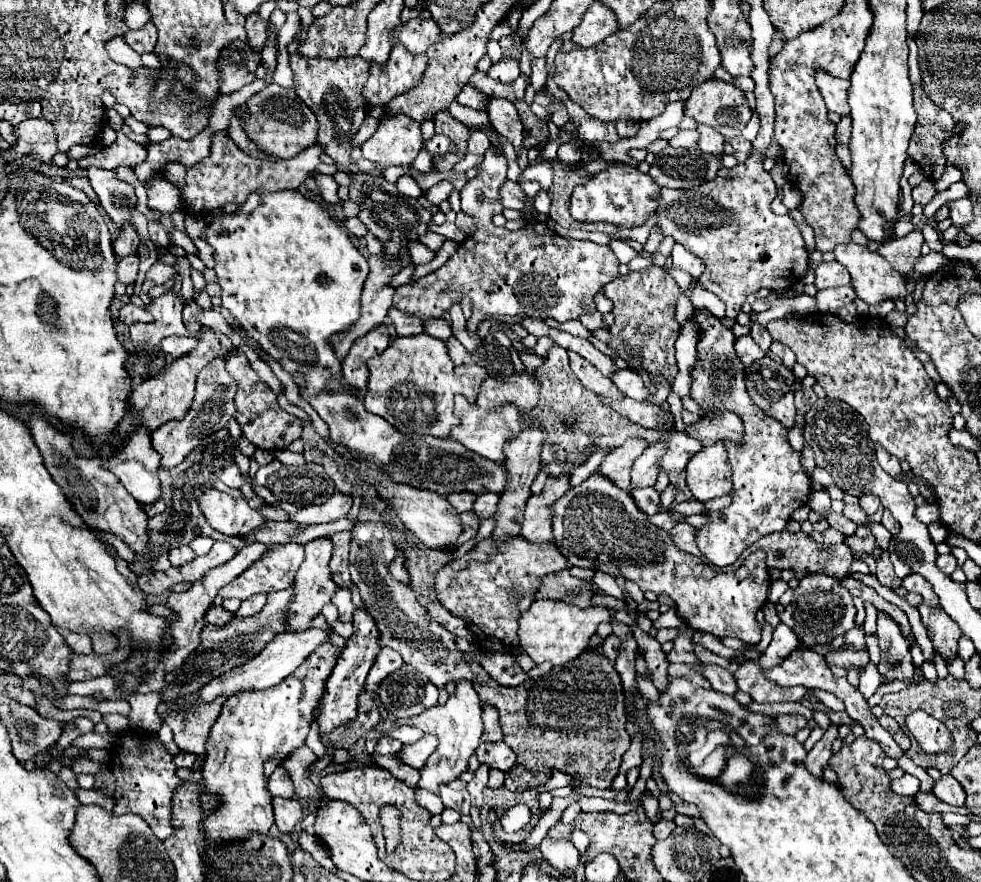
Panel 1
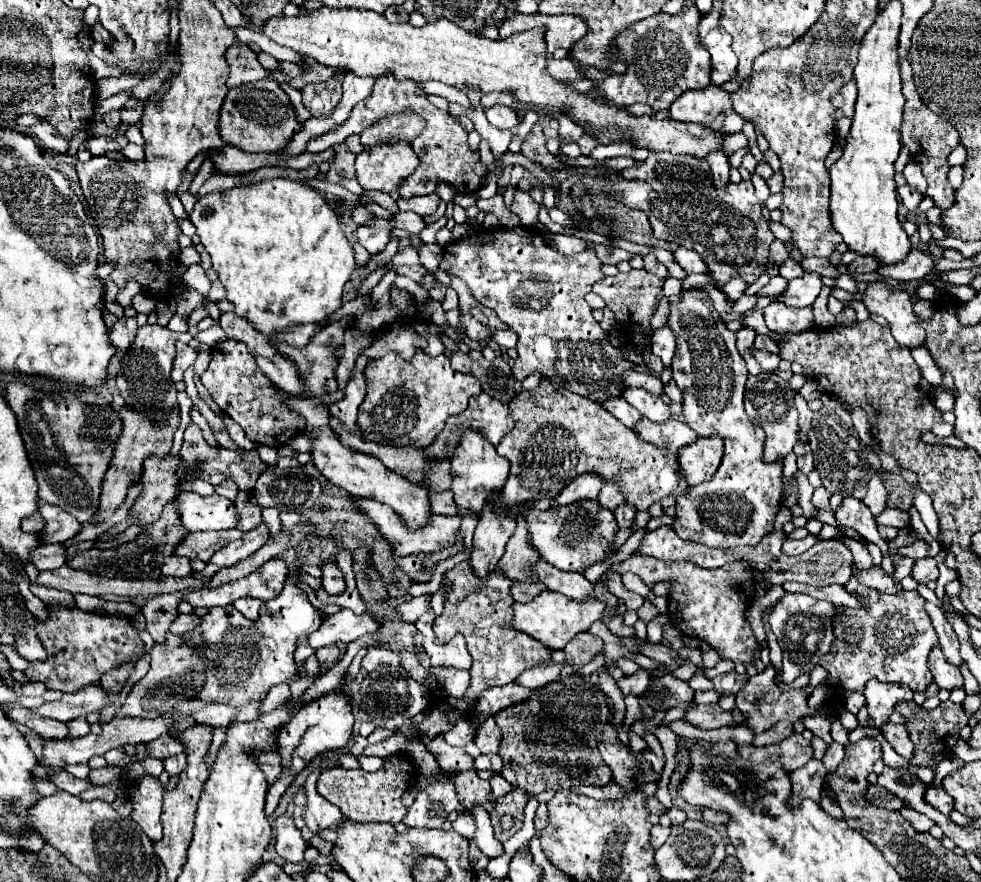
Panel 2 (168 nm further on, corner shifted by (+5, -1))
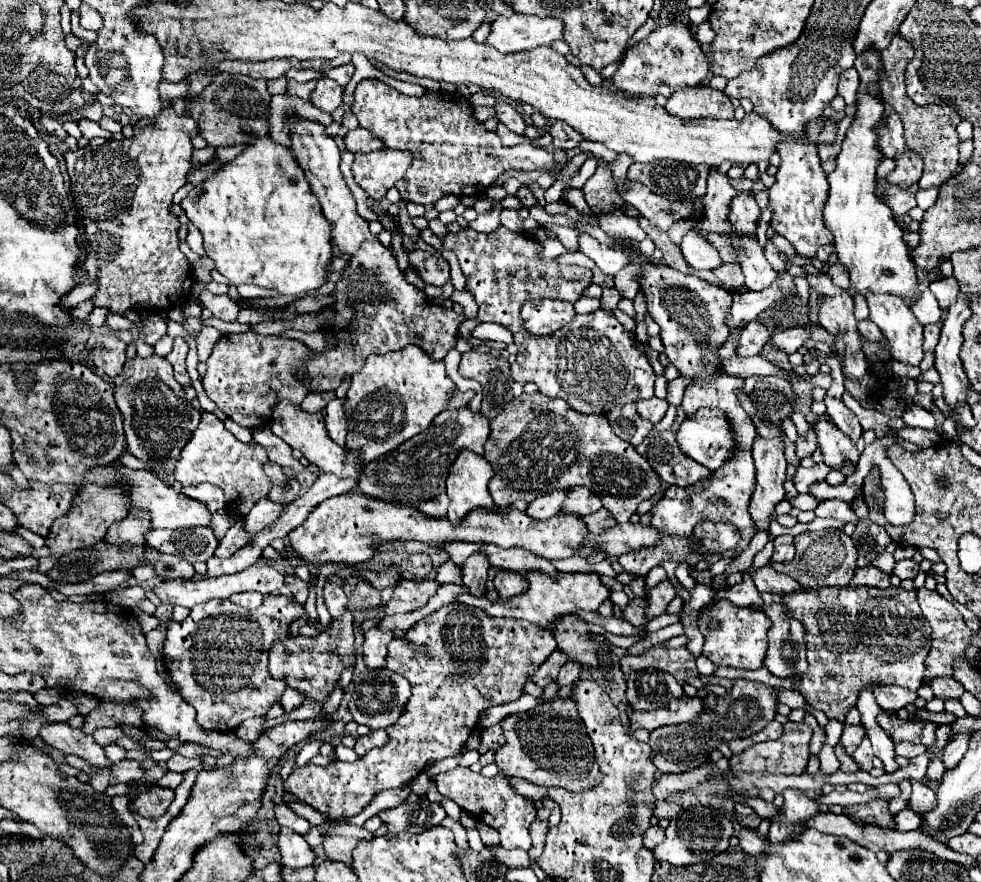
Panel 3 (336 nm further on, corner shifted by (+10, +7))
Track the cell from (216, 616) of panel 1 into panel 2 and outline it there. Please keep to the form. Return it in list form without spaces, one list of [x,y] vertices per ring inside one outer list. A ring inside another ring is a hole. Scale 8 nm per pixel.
[[[179,614],[179,618],[175,618],[175,622],[171,624],[171,632],[173,632],[173,634],[177,634],[177,636],[181,636],[181,634],[189,632],[189,630],[191,630],[191,626],[195,626],[195,624],[199,624],[199,622],[201,622],[201,618],[199,618],[199,616]]]

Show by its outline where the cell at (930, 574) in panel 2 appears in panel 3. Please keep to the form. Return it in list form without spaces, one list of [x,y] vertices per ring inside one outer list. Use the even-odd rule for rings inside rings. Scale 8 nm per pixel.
[[[900,560],[900,562],[896,562],[896,568],[894,568],[894,574],[900,580],[906,580],[906,578],[914,580],[918,572],[920,572],[920,564],[914,560]]]

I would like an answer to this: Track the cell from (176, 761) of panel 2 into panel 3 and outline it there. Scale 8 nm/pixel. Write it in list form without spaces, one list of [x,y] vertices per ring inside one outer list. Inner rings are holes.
[[[174,754],[168,762],[166,762],[168,770],[174,770],[174,772],[186,772],[186,770],[192,770],[192,768],[198,768],[200,766],[200,758],[184,758],[180,754]]]

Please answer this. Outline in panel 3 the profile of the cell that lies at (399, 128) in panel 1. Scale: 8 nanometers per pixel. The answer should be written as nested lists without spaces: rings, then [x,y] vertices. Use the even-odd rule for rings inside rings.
[[[382,148],[368,154],[356,154],[352,174],[356,184],[374,200],[384,198],[406,170],[412,166],[412,154],[406,150]]]

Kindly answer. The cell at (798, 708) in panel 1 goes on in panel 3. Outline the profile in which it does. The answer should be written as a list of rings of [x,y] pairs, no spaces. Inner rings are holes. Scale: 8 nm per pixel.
[[[672,698],[668,704],[664,704],[658,710],[652,712],[634,712],[630,722],[632,728],[646,728],[656,730],[666,724],[680,724],[680,722],[694,722],[702,712],[706,710],[706,704],[702,698]]]

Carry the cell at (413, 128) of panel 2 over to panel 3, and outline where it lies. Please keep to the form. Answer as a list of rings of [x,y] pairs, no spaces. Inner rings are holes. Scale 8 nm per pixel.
[[[356,128],[344,136],[346,148],[356,154],[356,152],[372,152],[372,150],[382,150],[384,144],[378,138],[370,138],[370,134],[364,128]]]

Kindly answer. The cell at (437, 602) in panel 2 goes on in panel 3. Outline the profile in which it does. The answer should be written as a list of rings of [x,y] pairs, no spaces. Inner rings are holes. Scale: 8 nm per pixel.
[[[446,562],[438,568],[438,574],[436,574],[436,582],[438,584],[462,584],[460,580],[460,568],[452,562]]]

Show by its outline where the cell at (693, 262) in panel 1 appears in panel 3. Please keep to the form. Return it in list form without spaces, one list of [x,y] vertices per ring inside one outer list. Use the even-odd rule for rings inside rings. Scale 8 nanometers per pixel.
[[[688,232],[680,244],[684,260],[696,270],[714,270],[722,264],[718,252],[696,232]]]

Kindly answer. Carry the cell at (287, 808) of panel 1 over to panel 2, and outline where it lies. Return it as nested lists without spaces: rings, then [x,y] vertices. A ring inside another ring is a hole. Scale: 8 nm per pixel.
[[[279,816],[275,822],[277,828],[277,842],[275,850],[287,862],[303,862],[303,854],[307,850],[307,842],[301,836],[301,830],[293,824],[293,818]]]

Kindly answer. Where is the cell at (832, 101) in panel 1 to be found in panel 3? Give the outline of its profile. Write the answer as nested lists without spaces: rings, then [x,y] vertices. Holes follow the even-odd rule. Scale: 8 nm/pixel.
[[[854,68],[844,70],[840,75],[838,94],[846,100],[846,104],[854,104],[854,94],[858,90],[858,72]]]

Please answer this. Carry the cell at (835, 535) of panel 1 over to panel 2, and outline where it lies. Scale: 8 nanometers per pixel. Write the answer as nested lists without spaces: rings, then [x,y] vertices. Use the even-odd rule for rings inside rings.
[[[805,536],[803,540],[787,540],[785,544],[783,544],[783,554],[787,554],[787,556],[799,556],[799,554],[803,554],[805,550],[809,550],[815,542],[819,542],[815,536]]]

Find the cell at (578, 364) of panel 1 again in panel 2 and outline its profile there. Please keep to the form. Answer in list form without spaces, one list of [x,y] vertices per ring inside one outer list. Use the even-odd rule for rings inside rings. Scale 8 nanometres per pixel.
[[[623,398],[609,400],[609,402],[605,404],[605,410],[611,412],[623,426],[629,426],[631,430],[635,430],[635,424],[643,418],[629,402],[623,402]]]

